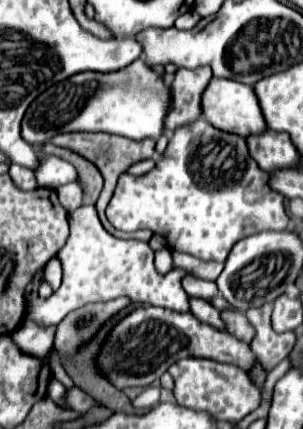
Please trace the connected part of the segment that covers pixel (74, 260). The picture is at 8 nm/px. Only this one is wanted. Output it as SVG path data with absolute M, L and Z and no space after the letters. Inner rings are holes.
M80 206L74 212L70 212L68 218L70 218L70 236L68 236L64 248L58 252L58 260L62 262L62 268L64 268L62 286L50 298L40 298L40 296L32 298L30 296L26 318L34 320L36 324L40 324L44 328L58 326L70 310L76 310L90 302L108 302L118 296L128 296L134 302L148 302L152 306L168 308L175 312L190 311L189 296L181 284L186 272L170 270L170 274L160 276L154 268L154 250L150 246L146 246L146 242L142 242L142 240L118 240L112 234L108 234L104 230L104 226L100 224L100 218L98 218L94 206Z

